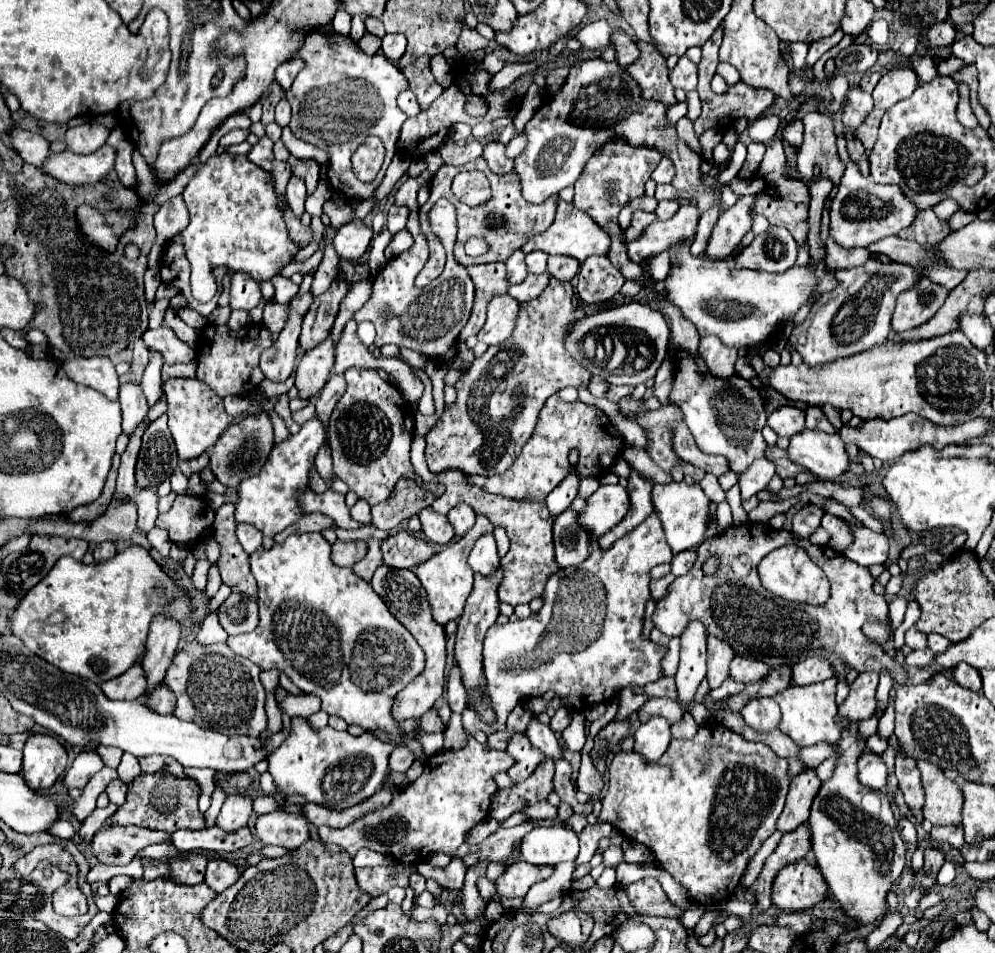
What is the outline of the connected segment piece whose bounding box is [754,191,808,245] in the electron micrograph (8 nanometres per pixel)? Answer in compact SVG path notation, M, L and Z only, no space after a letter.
M760 191L754 195L754 211L764 215L770 225L784 225L798 245L806 241L808 233L808 203L794 203L784 197L768 195L768 191Z

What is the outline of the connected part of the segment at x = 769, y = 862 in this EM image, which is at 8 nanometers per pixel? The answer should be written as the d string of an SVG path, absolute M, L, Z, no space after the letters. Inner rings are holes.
M802 823L796 827L796 831L790 831L788 835L782 835L776 851L766 859L764 869L758 877L758 881L752 885L758 897L758 909L756 911L766 911L770 903L770 889L772 889L772 879L776 879L778 871L784 869L788 863L798 863L804 859L810 851L810 841L808 839L808 823Z

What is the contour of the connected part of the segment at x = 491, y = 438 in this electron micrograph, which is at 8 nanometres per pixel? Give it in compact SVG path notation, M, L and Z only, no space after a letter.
M550 279L548 287L542 291L542 295L534 301L520 305L520 317L518 325L514 329L512 339L506 343L506 349L490 347L482 357L478 357L470 371L462 375L462 379L456 383L456 403L442 413L438 423L430 429L426 435L426 463L428 469L438 473L442 469L460 469L466 475L500 475L504 473L516 459L516 455L522 451L524 443L532 437L532 429L536 427L536 419L540 415L540 409L544 407L546 399L554 395L560 387L580 387L588 385L590 371L582 367L580 361L576 361L568 351L564 351L566 337L570 335L576 321L584 319L586 311L582 303L576 299L574 287L570 281Z

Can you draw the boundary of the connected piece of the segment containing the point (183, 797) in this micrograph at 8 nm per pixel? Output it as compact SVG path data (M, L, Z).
M138 775L128 785L128 797L126 803L112 815L112 823L124 823L124 825L136 825L146 829L160 829L174 833L178 829L202 829L204 827L204 815L198 811L198 785L190 779L178 779L174 775Z

